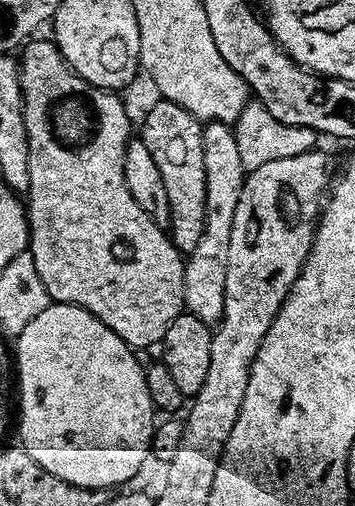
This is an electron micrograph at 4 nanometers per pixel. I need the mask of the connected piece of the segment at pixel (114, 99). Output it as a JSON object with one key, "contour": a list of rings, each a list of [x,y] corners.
{"contour":[[[35,37],[22,48],[23,59],[18,60],[19,80],[23,90],[23,116],[25,117],[25,133],[29,141],[29,189],[25,192],[25,206],[29,220],[29,250],[33,257],[33,265],[37,265],[37,277],[45,285],[52,300],[56,303],[72,303],[97,317],[117,337],[121,337],[132,348],[147,347],[154,348],[162,344],[165,337],[165,329],[184,310],[183,305],[183,265],[184,256],[171,244],[171,236],[164,228],[156,225],[133,201],[133,193],[129,193],[129,185],[125,185],[125,173],[123,162],[127,156],[127,145],[133,138],[131,132],[131,119],[127,116],[127,107],[118,98],[116,92],[107,91],[103,87],[95,87],[89,81],[85,81],[76,71],[73,71],[68,63],[63,60],[63,54],[50,38],[39,39]]]}

